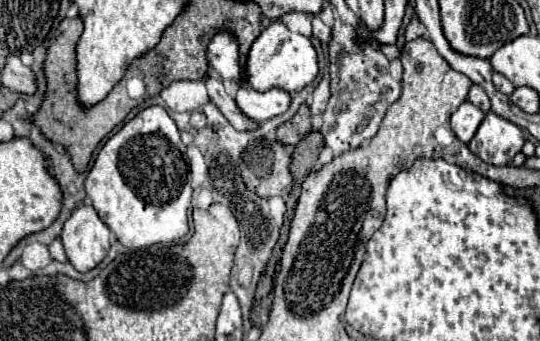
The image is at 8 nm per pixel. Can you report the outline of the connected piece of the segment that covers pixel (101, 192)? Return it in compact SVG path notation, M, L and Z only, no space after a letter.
M151 105L139 111L129 123L125 123L99 151L93 169L85 179L85 191L93 201L93 207L101 221L115 233L121 245L129 249L149 247L161 241L181 239L187 231L187 207L191 203L191 185L187 181L189 165L183 159L181 139L177 135L175 123L169 119L167 111L159 105Z

